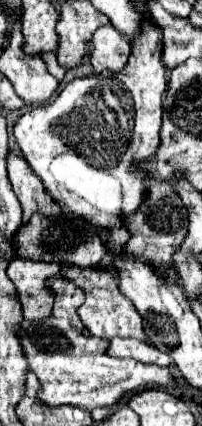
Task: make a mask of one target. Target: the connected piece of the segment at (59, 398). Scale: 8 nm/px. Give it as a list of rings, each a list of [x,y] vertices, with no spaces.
[[[56,280],[52,284],[54,306],[48,318],[40,322],[24,320],[18,326],[18,340],[22,344],[24,356],[28,360],[30,372],[36,374],[40,382],[38,398],[46,406],[78,406],[84,410],[92,410],[96,406],[112,406],[126,392],[136,388],[152,388],[152,386],[174,386],[168,368],[142,364],[138,360],[128,358],[110,358],[104,354],[108,340],[84,338],[76,310],[84,302],[84,292],[70,280]]]

